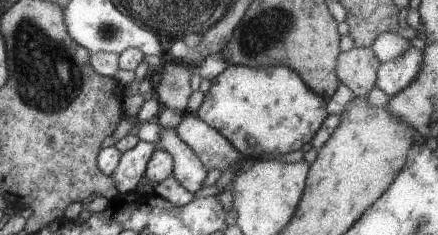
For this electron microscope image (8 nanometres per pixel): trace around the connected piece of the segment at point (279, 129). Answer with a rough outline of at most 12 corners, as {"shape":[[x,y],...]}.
{"shape":[[228,64],[194,113],[242,157],[306,148],[327,101],[288,66]]}

